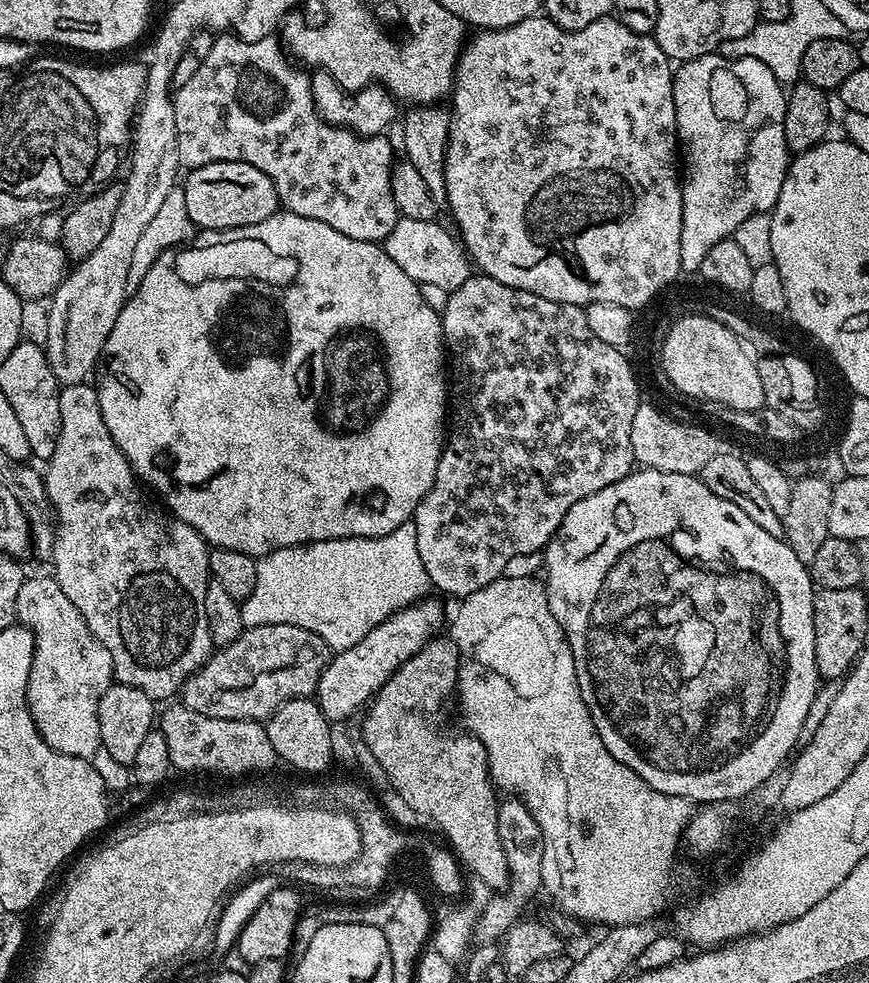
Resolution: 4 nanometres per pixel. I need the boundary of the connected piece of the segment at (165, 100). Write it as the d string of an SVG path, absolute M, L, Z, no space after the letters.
M176 3L169 5L164 16L145 63L146 86L134 118L130 144L132 165L128 168L128 177L122 180L122 198L118 202L118 210L114 210L114 222L94 254L79 261L69 271L47 305L48 329L44 332L42 347L50 362L50 370L54 370L54 378L61 386L85 383L88 375L97 371L104 355L106 338L110 338L110 330L114 330L114 322L118 322L118 314L124 309L124 301L130 292L128 278L138 238L161 209L167 194L178 184L176 171L181 171L182 165L178 158L172 80L182 54L187 51L196 32L192 24L188 24L188 16L176 16Z

